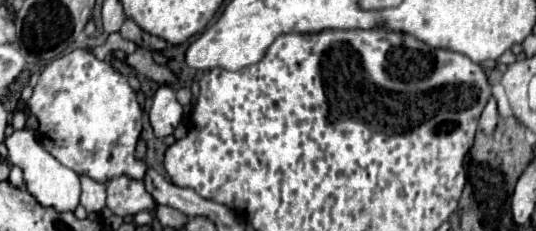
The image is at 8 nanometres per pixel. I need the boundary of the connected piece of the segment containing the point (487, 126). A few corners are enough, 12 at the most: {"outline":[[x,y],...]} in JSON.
{"outline":[[490,97],[482,115],[480,127],[492,133],[498,121],[496,99]]}

